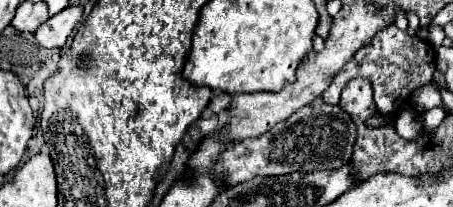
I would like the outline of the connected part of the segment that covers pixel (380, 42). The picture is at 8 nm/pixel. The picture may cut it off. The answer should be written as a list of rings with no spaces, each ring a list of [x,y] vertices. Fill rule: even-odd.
[[[388,26],[386,30],[380,30],[368,46],[358,50],[354,60],[350,60],[338,72],[332,86],[322,94],[322,98],[328,104],[338,104],[342,88],[352,78],[362,76],[362,78],[368,78],[372,82],[374,104],[376,104],[378,112],[390,114],[390,112],[398,110],[400,106],[404,106],[410,100],[410,96],[412,96],[412,92],[416,88],[426,86],[432,80],[434,72],[436,72],[436,64],[434,64],[434,48],[432,48],[432,44],[426,42],[426,40],[420,40],[418,36],[410,36],[408,32],[398,30],[396,26]],[[406,54],[408,54],[408,68],[406,68]]]

